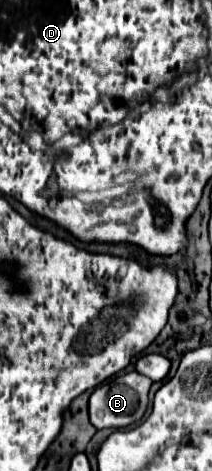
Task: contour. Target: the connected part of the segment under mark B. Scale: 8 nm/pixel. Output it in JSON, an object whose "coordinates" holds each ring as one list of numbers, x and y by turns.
{"coordinates":[[137,371,119,375,119,377,113,377,113,379,101,383,91,393,91,399,89,399,89,417,91,417,93,427,95,429,105,429,105,427,123,429,123,427,139,421,147,409,147,393,149,393,151,383,153,381,149,377,145,377]]}

